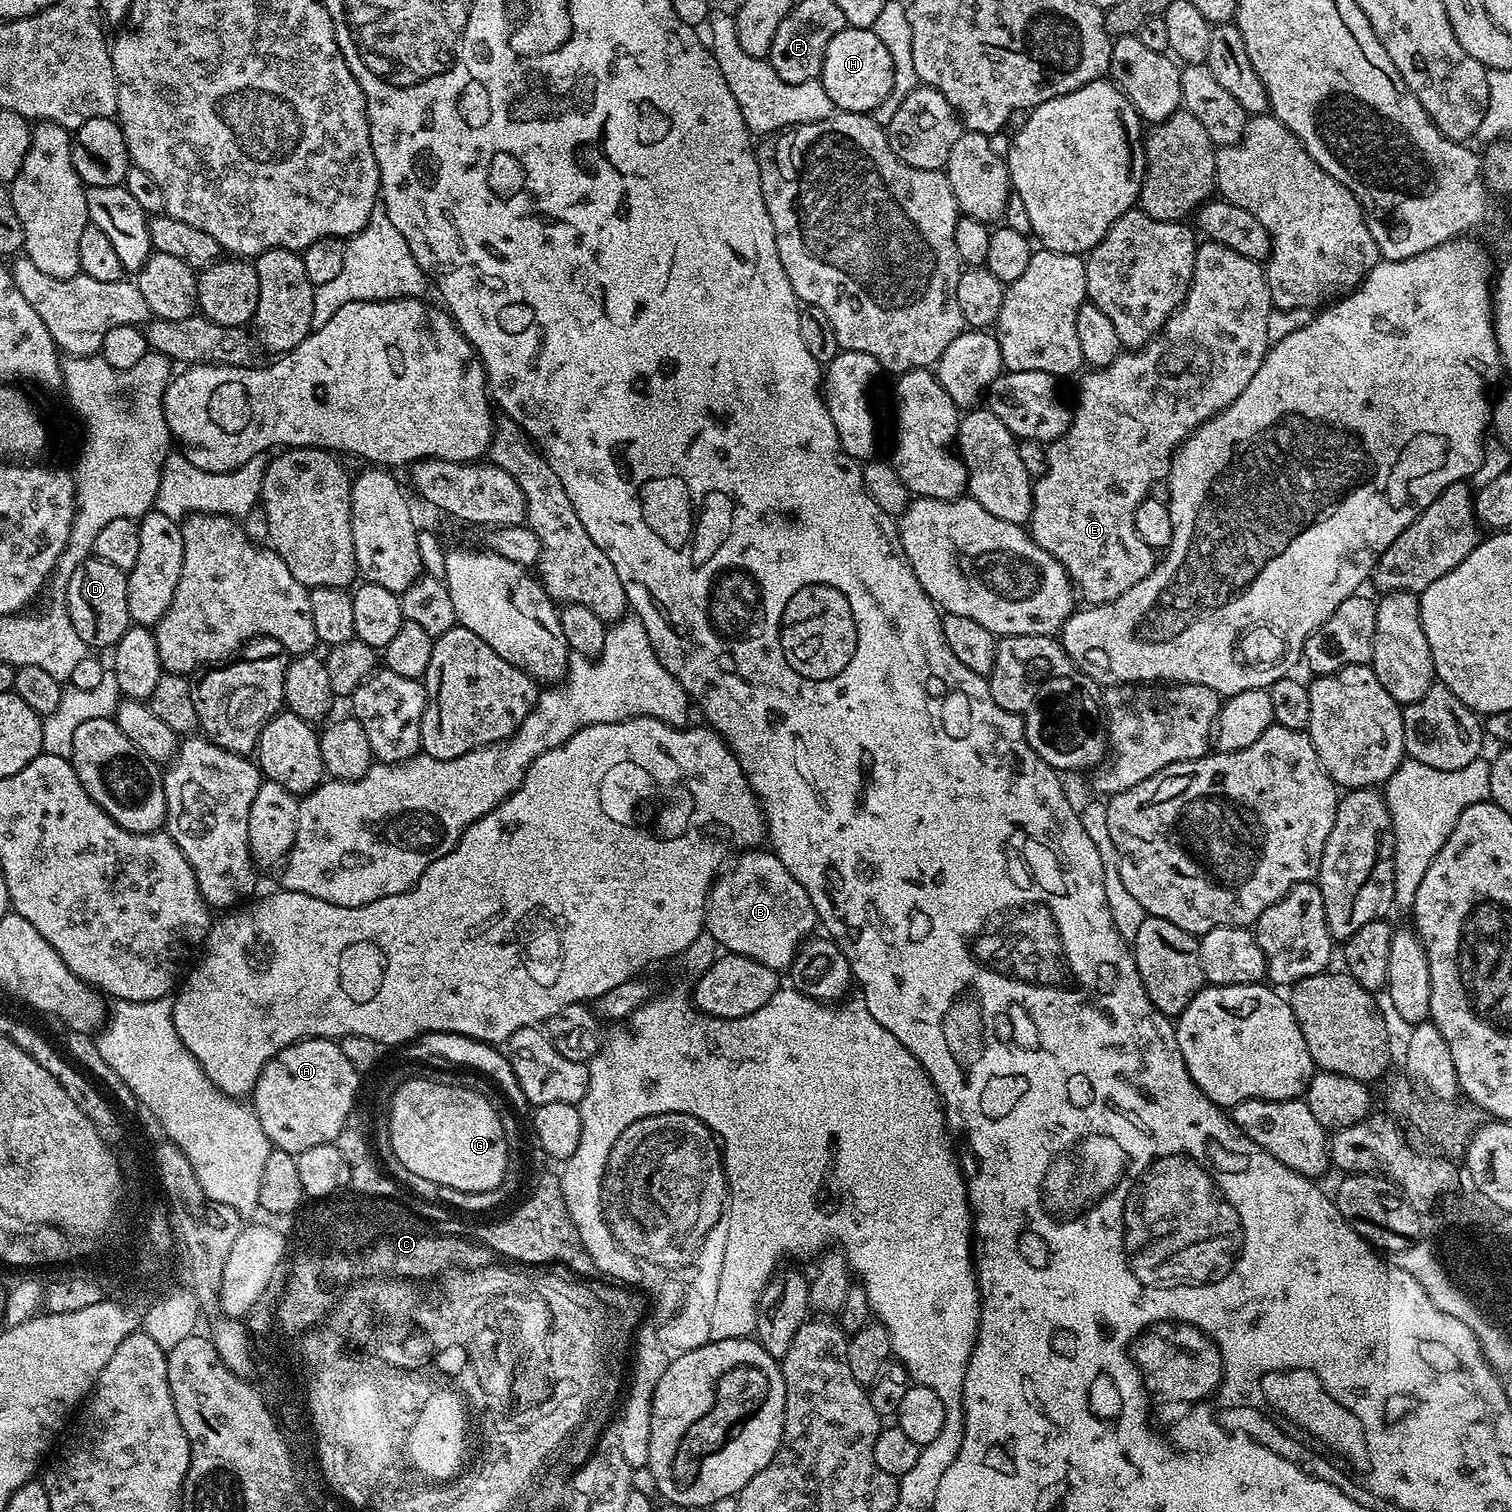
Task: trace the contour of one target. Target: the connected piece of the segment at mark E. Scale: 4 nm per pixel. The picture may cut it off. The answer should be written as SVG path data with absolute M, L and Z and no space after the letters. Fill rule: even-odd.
M1205 239L1196 250L1194 274L1186 298L1165 322L1158 335L1139 350L1121 351L1120 356L1114 358L1114 362L1110 362L1110 366L1092 368L1088 370L1088 373L1086 373L1087 371L1083 373L1083 376L1085 375L1084 381L1080 384L1080 397L1076 400L1076 406L1074 404L1072 425L1066 430L1064 436L1047 445L1048 468L1043 476L1035 481L1032 490L1030 535L1034 543L1042 546L1042 550L1049 552L1067 570L1078 587L1079 595L1083 599L1085 596L1088 599L1085 601L1089 605L1106 604L1116 600L1122 594L1126 594L1126 590L1130 590L1130 586L1142 582L1142 578L1146 578L1146 574L1150 574L1150 570L1156 565L1157 557L1154 555L1154 550L1149 544L1142 542L1142 538L1134 526L1134 514L1142 501L1149 499L1151 492L1148 491L1151 490L1152 483L1155 480L1163 481L1167 477L1170 461L1186 437L1192 435L1194 429L1205 424L1211 416L1218 415L1230 402L1234 402L1234 398L1238 398L1238 394L1246 388L1246 382L1250 382L1250 378L1254 376L1258 366L1262 366L1264 354L1270 347L1267 336L1267 319L1272 316L1273 311L1274 305L1268 289L1265 265L1259 260L1251 260L1238 254L1238 250L1230 250L1230 246L1220 244L1216 240Z

